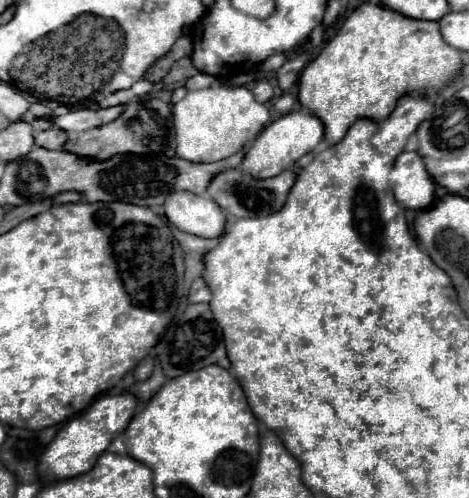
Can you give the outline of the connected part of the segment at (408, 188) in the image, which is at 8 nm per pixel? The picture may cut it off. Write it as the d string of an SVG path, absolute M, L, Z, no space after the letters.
M401 152L393 166L395 200L411 210L425 210L435 202L435 182L417 152Z

